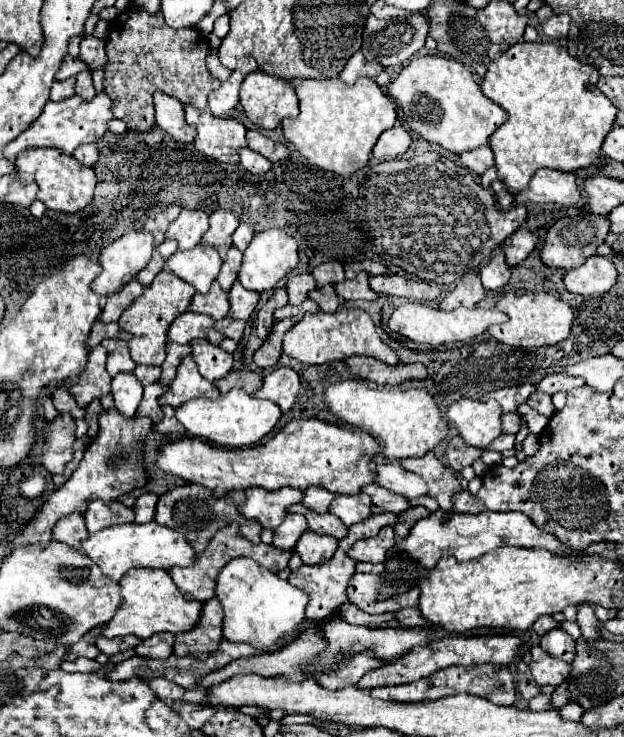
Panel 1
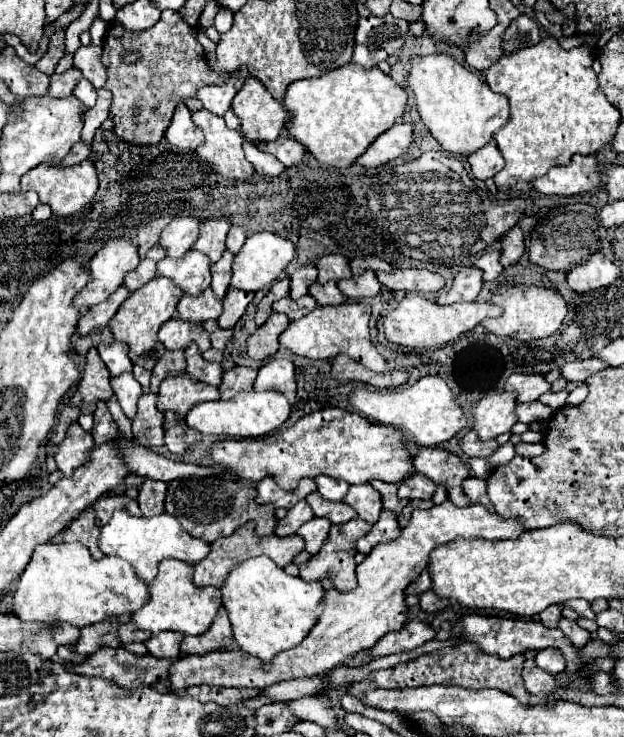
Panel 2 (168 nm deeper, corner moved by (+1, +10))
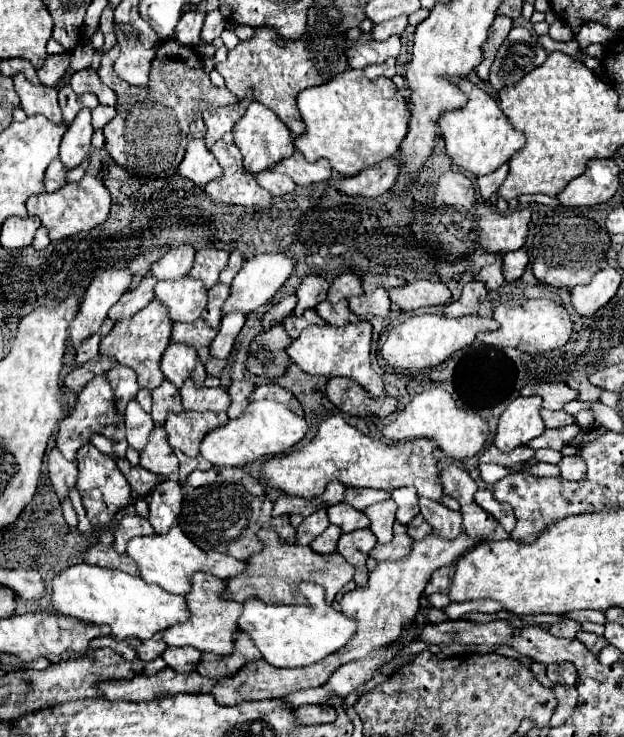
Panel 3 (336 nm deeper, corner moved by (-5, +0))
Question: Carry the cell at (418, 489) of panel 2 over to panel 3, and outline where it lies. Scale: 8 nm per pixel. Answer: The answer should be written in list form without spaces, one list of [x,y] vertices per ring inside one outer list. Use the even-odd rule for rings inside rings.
[[[419,498],[419,508],[425,520],[445,538],[455,538],[461,532],[461,514],[451,512],[447,506],[435,500]]]

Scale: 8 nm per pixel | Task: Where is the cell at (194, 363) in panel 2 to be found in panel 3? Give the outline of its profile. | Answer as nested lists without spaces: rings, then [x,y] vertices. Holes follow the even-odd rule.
[[[187,380],[181,388],[181,398],[183,398],[183,408],[185,410],[195,410],[195,412],[221,412],[229,408],[229,394],[225,388],[205,388],[205,386],[195,386],[193,380]]]

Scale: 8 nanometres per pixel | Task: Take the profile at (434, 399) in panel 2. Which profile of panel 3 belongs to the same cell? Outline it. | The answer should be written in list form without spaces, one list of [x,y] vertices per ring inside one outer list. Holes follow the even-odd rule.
[[[433,388],[417,394],[401,412],[397,412],[395,418],[381,420],[381,434],[389,440],[413,440],[413,438],[433,438],[437,446],[443,450],[449,458],[469,458],[477,454],[489,438],[487,422],[481,420],[477,414],[461,410],[451,394],[443,388]]]

